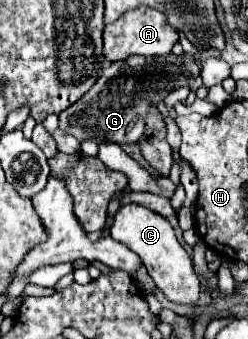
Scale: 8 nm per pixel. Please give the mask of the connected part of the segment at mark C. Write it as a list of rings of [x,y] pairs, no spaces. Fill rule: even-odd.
[[[134,203],[122,205],[114,217],[112,239],[124,243],[128,249],[132,249],[134,253],[140,255],[144,267],[148,269],[148,275],[154,279],[156,287],[168,297],[168,301],[190,303],[190,305],[194,305],[198,301],[200,279],[194,273],[190,255],[176,239],[176,233],[166,217],[162,217],[142,205],[134,205]]]

